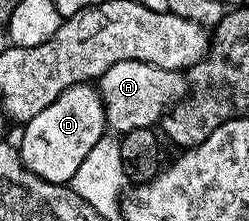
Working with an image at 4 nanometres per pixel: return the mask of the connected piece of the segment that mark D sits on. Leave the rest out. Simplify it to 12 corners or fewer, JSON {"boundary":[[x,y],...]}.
{"boundary":[[68,88],[23,130],[22,163],[69,184],[107,133],[102,97]]}

